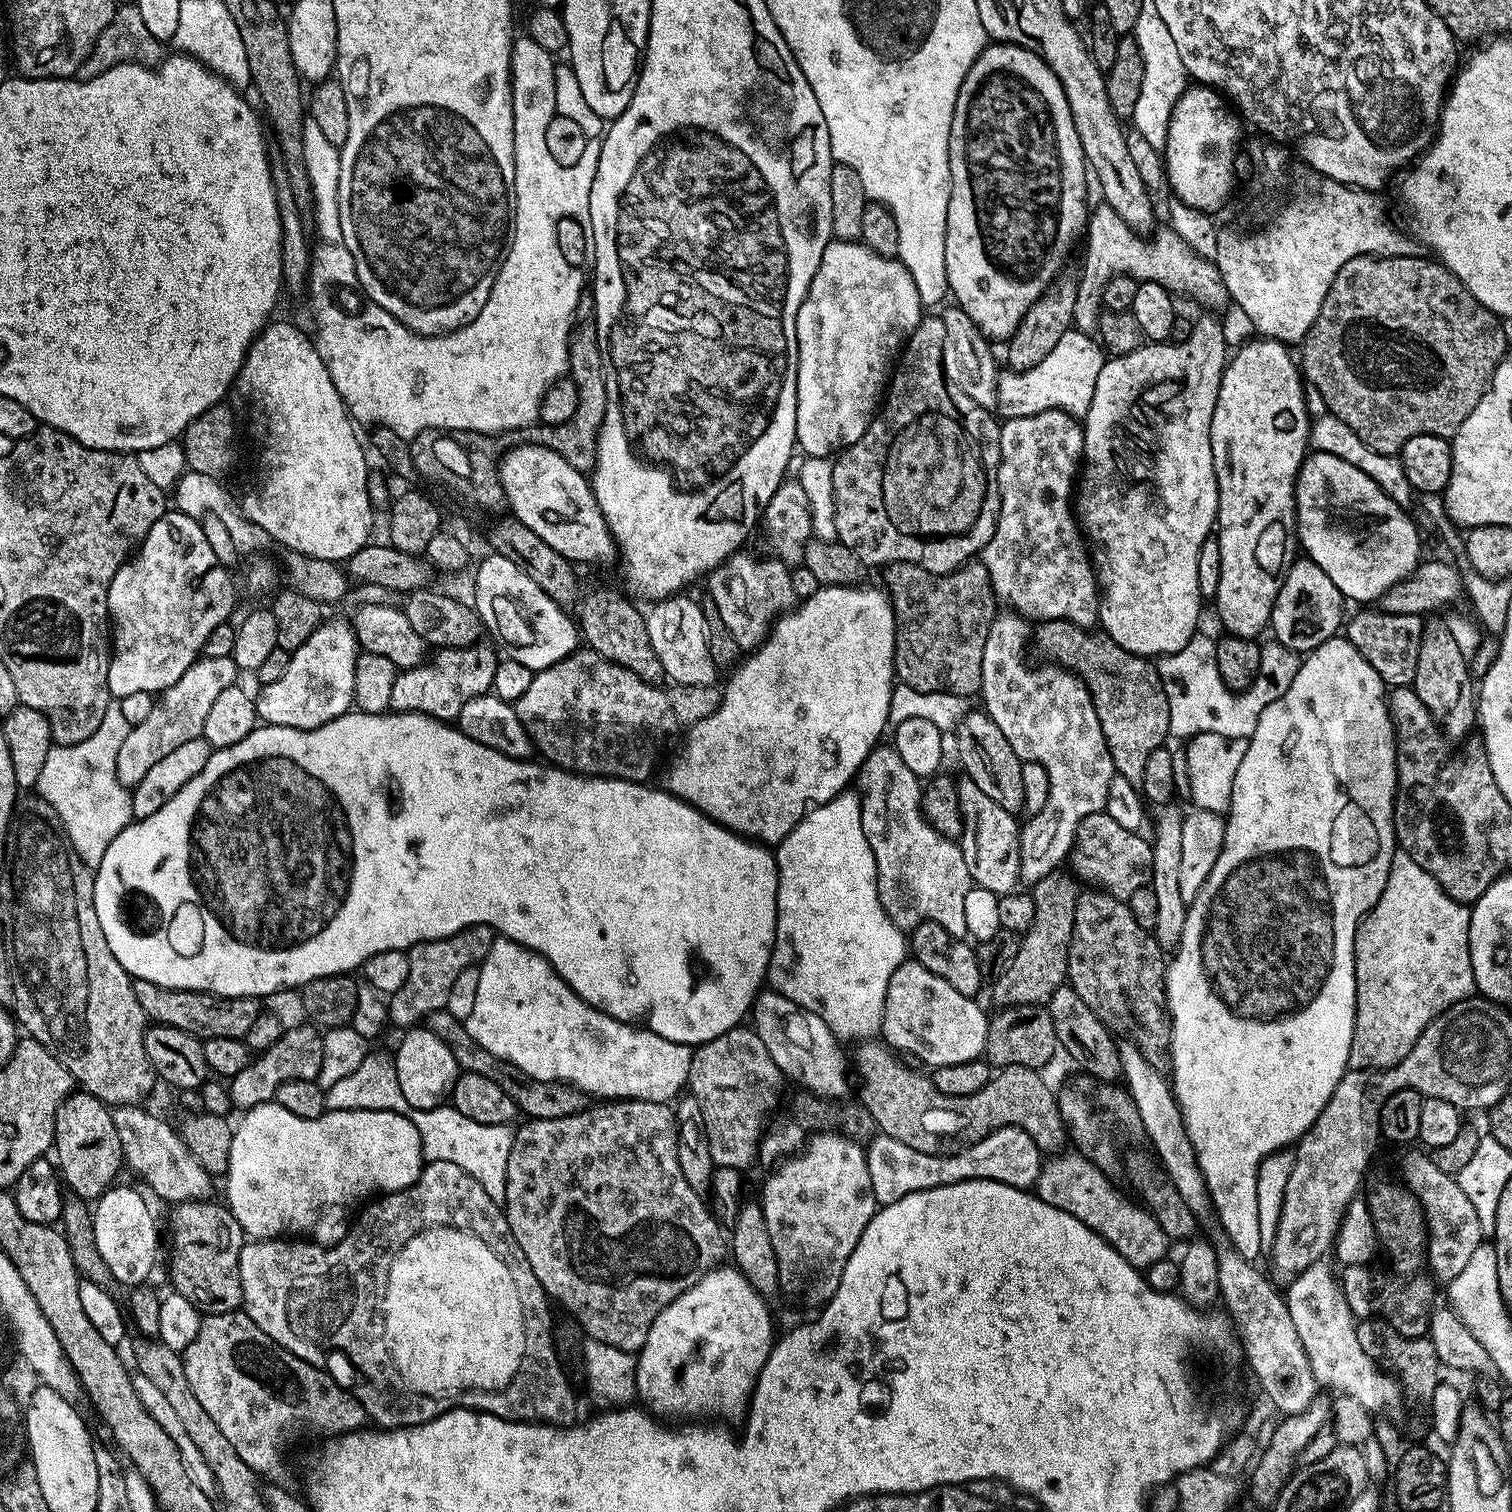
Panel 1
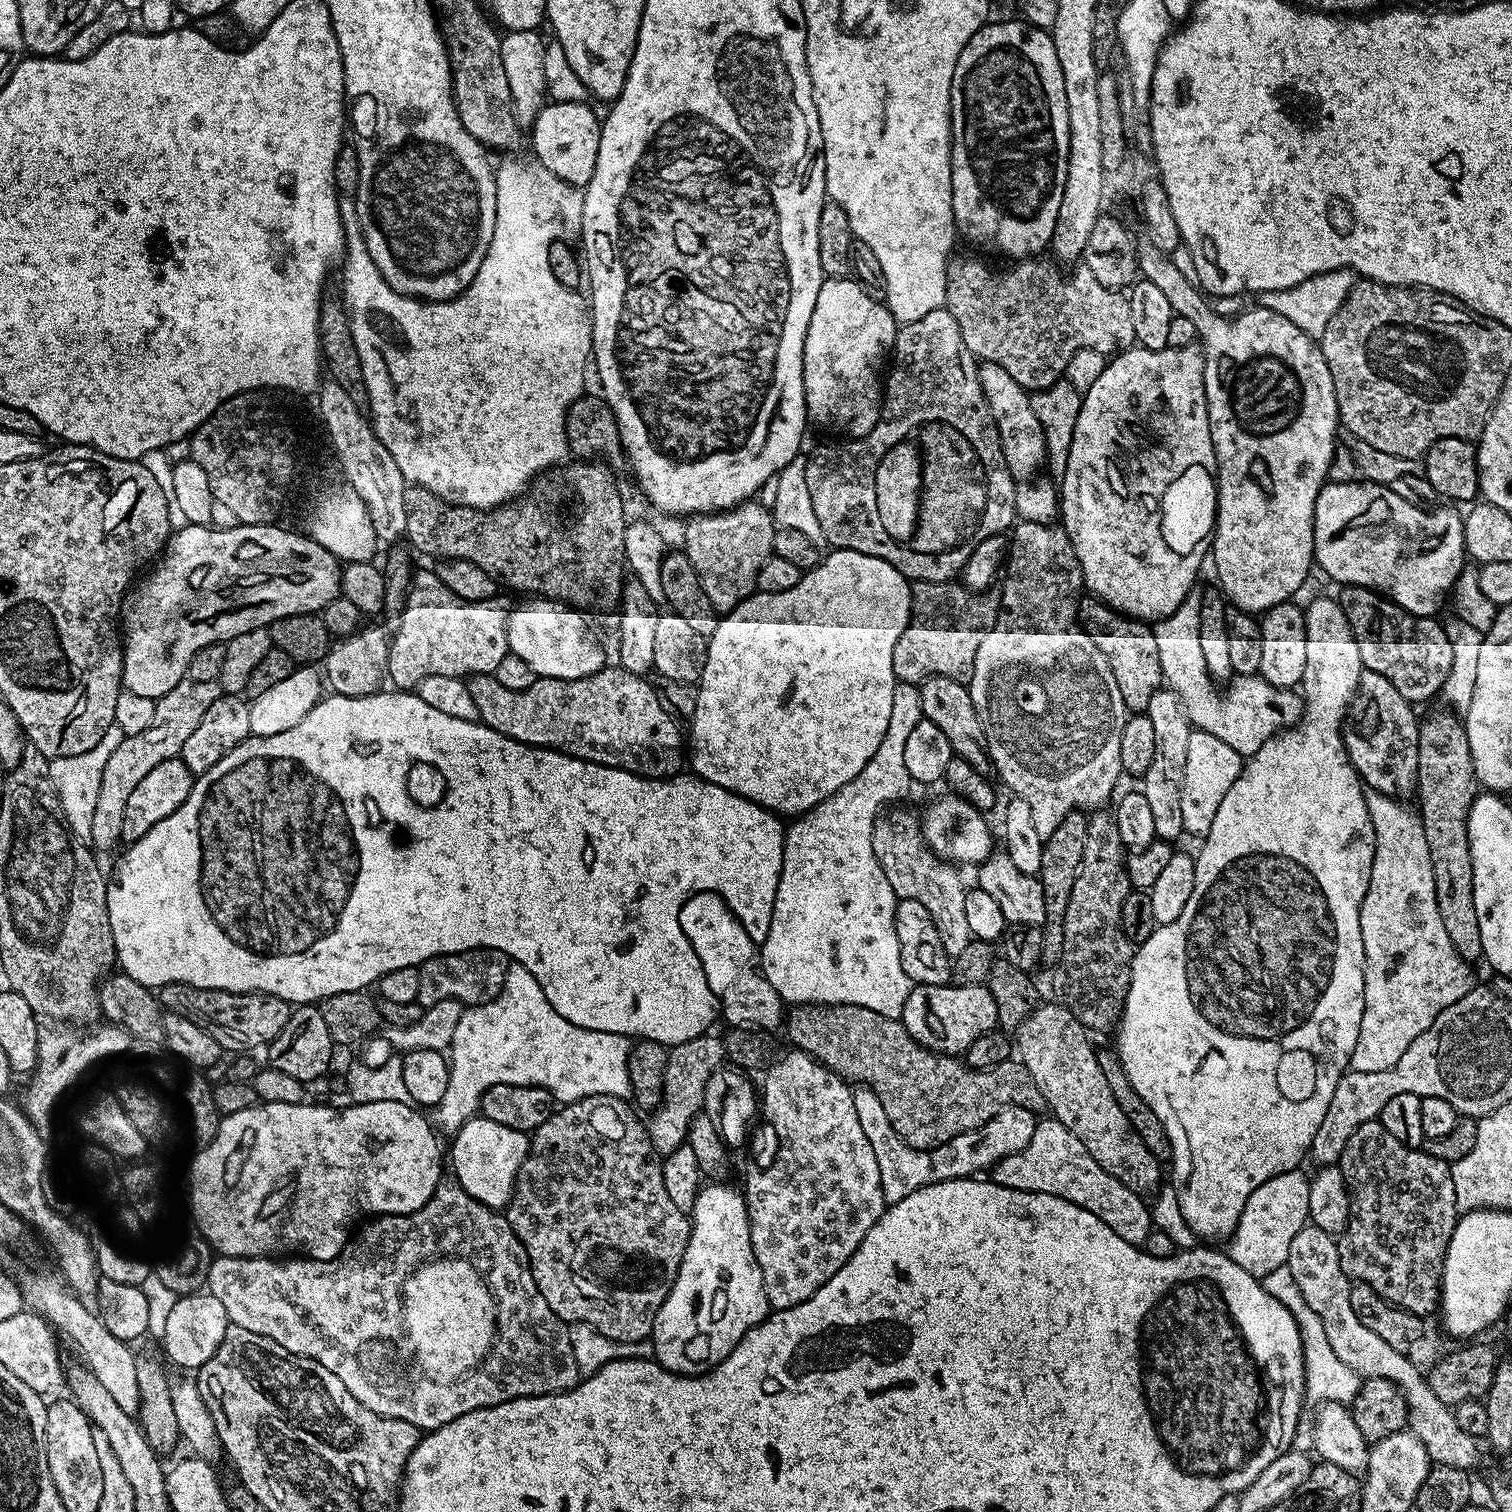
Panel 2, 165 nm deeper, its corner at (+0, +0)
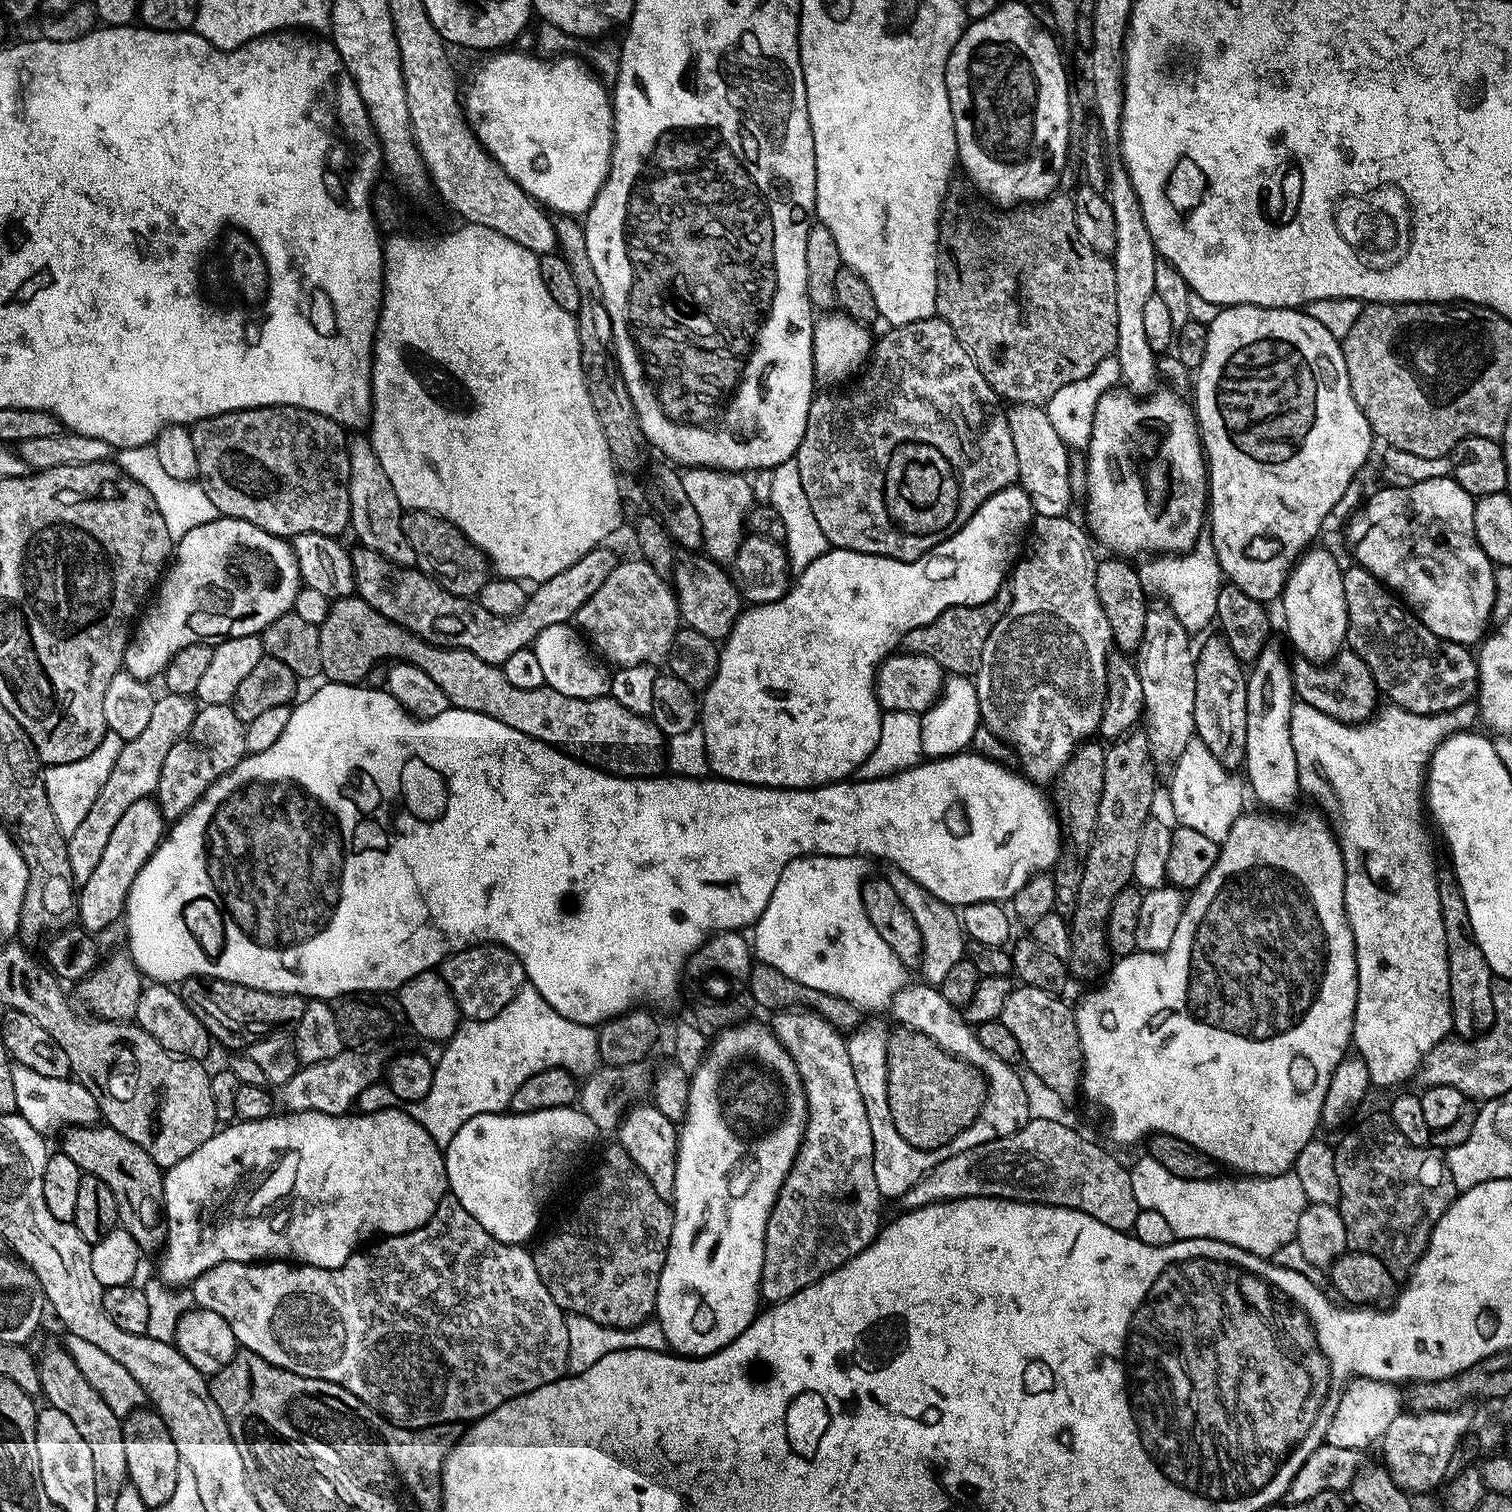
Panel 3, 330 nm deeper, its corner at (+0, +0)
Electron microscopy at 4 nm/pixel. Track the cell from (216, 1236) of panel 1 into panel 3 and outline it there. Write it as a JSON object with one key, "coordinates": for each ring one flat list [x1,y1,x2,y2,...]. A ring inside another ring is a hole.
{"coordinates":[[107,1126,65,1127,62,1132,64,1144,62,1151,66,1158,78,1166,81,1173,97,1176,106,1182,106,1186,114,1194,114,1202,118,1202,120,1215,119,1227,125,1228,138,1242,141,1253,159,1253,164,1247,166,1235,162,1223,162,1205,164,1203,164,1178,160,1165,138,1146,138,1142,130,1142,126,1134,118,1134,118,1130]]}

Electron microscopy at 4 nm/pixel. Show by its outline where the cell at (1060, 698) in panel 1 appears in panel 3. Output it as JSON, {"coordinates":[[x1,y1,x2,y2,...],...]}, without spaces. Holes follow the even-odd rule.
{"coordinates":[[1036,516,1033,519,1031,529,1026,537,1026,547,1010,572,1012,601,1008,607,1008,613,1000,619,998,626,994,626,994,630,990,630,990,638,986,638,986,646,982,646,980,668,974,677,983,727,994,730,994,734,998,734,998,738,1002,738,1009,744,1018,764,1020,760,1021,766,1019,765,1019,767,1022,769,1023,775,1027,776,1033,784,1041,786,1051,785,1060,775,1060,771,1066,766,1069,758,1076,753,1076,749,1080,747,1081,743,1095,737,1100,731,1100,715,1104,709,1104,694,1110,683,1108,648,1111,649,1113,643,1110,622,1106,622,1106,610,1102,610,1102,602,1098,602,1098,590,1096,589,1098,560,1097,557,1092,557,1091,547,1093,548,1093,545,1090,543,1089,533,1083,527,1068,521,1066,516,1055,516,1054,518]]}

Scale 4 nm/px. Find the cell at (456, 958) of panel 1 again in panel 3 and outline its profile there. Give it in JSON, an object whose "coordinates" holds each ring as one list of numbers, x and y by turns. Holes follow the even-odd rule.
{"coordinates":[[479,944,473,948,462,950,458,954,446,957,438,971,446,982,454,1002,460,1007,461,1017,470,1020,494,1018,494,1014,503,1010,516,997,518,990,525,987,526,984,522,962,509,948,503,948,501,944]]}

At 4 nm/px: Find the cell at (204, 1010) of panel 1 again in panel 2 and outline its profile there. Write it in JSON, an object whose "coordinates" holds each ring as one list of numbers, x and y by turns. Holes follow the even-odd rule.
{"coordinates":[[166,984,159,989,158,999,167,1011,182,1014,182,1018,190,1018,194,1026,202,1026,202,1030,206,1030,210,1038,220,1043,221,1049,228,1051,229,1048,232,1054,247,1053,260,1047,263,1049,271,1044,274,1038,278,1038,278,1034,282,1034,294,1011,293,1005,287,1000,269,992,223,992,217,988,199,988,193,984]]}

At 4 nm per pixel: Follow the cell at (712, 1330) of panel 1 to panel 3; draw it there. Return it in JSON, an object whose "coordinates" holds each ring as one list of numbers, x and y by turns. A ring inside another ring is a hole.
{"coordinates":[[752,1018,747,1022,736,1024,732,1028,718,1033,707,1045,704,1060,690,1077,689,1100,678,1128,678,1135,674,1141,676,1149,676,1165,674,1166,674,1186,670,1196,674,1201,672,1214,672,1233,670,1246,666,1254,666,1262,662,1266,662,1278,658,1282,658,1298,656,1299,655,1319,662,1326,666,1334,668,1348,678,1356,709,1356,718,1350,732,1344,738,1334,742,1334,752,1325,758,1315,756,1303,761,1303,760,1279,762,1278,762,1262,764,1261,764,1239,766,1238,766,1222,770,1218,770,1210,780,1193,780,1187,786,1182,790,1170,796,1161,800,1143,806,1130,808,1121,808,1103,804,1093,804,1083,798,1074,798,1066,790,1058,779,1038,772,1033,767,1023,759,1024,758,1019]]}

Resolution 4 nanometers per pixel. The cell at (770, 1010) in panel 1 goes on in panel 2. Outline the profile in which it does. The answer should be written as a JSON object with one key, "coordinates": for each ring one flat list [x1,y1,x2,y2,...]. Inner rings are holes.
{"coordinates":[[696,892,683,904,679,914,679,922,689,941,696,950,695,957,700,960,702,970,711,995,718,996,722,1018,729,1027,751,1027,765,1031,775,1031,784,1022,784,1001,770,982,759,971,760,956,757,943,752,940,736,915,728,908,728,904,716,892]]}

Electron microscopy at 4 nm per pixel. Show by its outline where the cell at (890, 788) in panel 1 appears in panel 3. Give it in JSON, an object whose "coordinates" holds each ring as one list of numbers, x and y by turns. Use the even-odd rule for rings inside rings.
{"coordinates":[[889,867,887,871,886,878,890,886,894,886,898,898,902,898,902,906,906,906,910,914,914,914,914,922,918,922,918,930,922,933,924,949,918,969,919,975,924,975,921,977,927,983,939,986,946,978,946,974,950,974,950,969,966,956,966,937,964,927,960,925,960,913,953,905,934,898,925,888,918,886,918,882,910,878,910,874,894,867]]}

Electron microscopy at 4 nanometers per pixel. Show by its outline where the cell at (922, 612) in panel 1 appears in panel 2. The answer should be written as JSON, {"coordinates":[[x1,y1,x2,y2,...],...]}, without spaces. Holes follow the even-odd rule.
{"coordinates":[[926,582,912,584,912,613,902,638,894,642,894,674,901,684,919,685,929,676,954,678,967,685,974,674,974,658,978,646,994,626,998,604,980,590,973,590,960,582]]}

